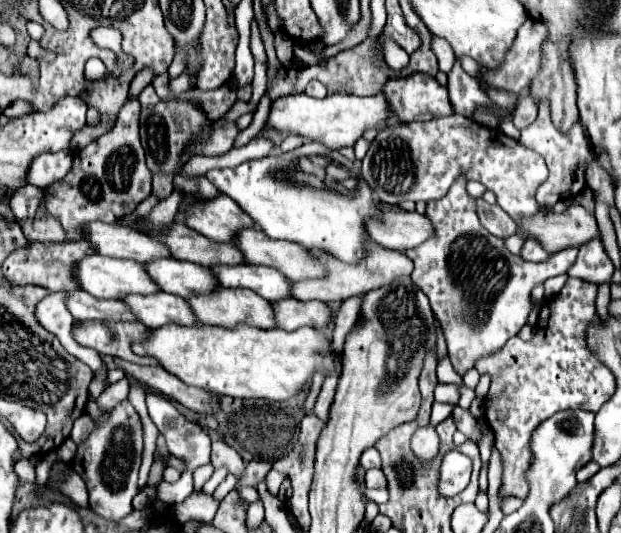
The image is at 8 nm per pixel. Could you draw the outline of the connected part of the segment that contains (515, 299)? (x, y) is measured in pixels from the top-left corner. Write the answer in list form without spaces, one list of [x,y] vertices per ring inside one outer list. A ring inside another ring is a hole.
[[[458,178],[458,182],[450,186],[446,198],[428,202],[426,216],[434,222],[436,236],[414,250],[408,250],[406,256],[410,256],[416,266],[412,272],[414,284],[430,298],[432,310],[440,322],[448,358],[454,370],[464,376],[464,372],[474,368],[482,356],[494,354],[508,338],[520,332],[532,310],[532,288],[552,276],[566,274],[576,260],[578,248],[554,252],[550,260],[540,264],[512,256],[506,250],[504,240],[492,236],[480,224],[474,198],[468,196],[464,178]]]

